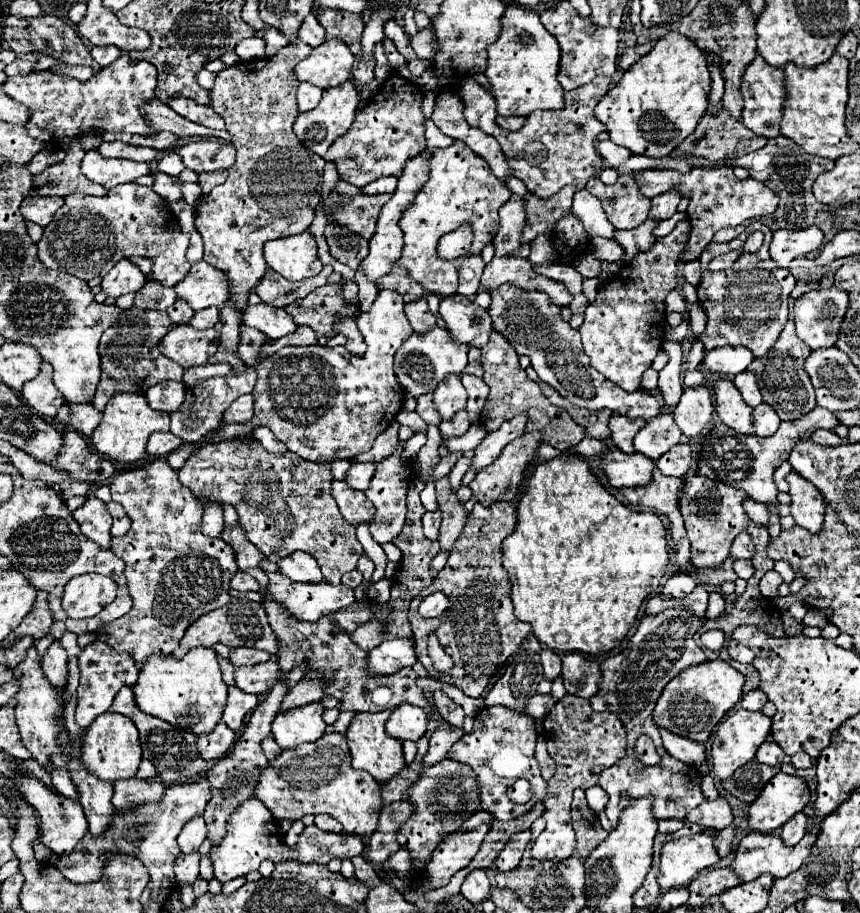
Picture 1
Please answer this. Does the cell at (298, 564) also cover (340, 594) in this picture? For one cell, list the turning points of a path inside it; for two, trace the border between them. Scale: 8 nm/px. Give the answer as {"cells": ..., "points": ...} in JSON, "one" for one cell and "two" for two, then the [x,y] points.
{"cells":"two","points":[[279,572],[289,577],[290,580],[299,583],[322,583],[326,580]]}

